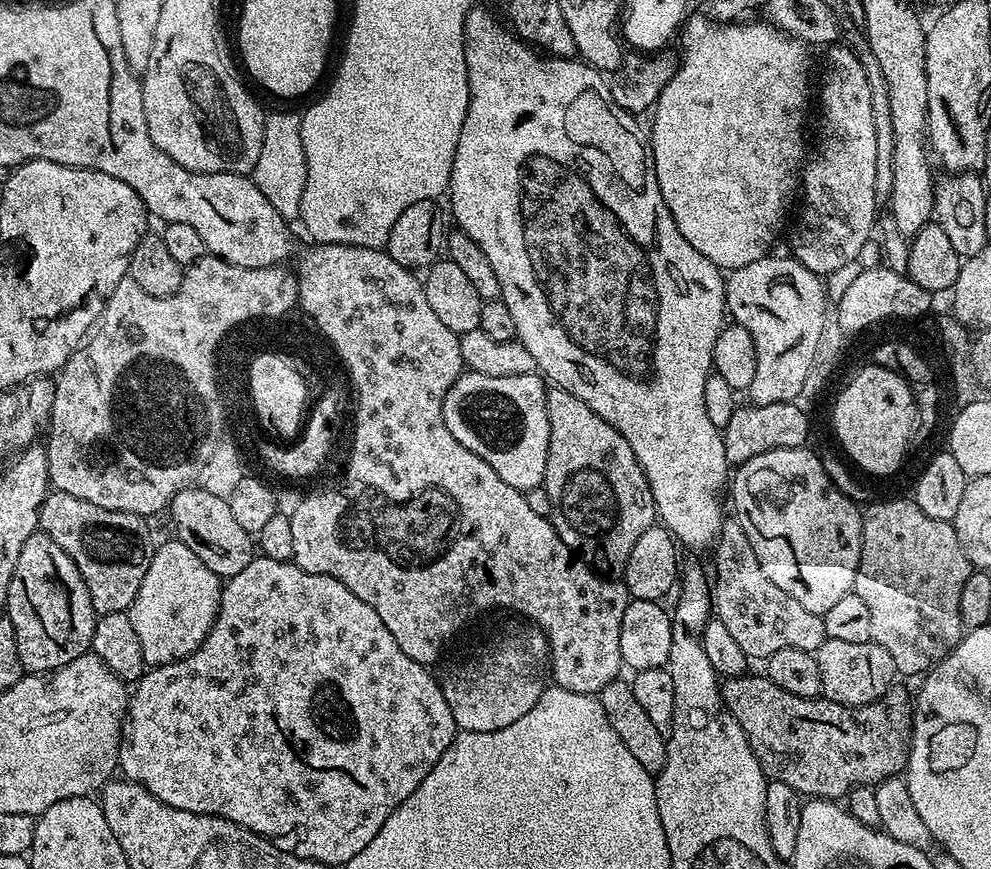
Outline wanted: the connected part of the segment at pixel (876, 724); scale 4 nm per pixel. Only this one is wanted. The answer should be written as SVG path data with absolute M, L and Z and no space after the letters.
M752 675L727 677L721 683L721 696L728 712L746 734L747 744L768 780L785 782L802 796L840 800L855 786L875 786L907 769L914 707L911 691L893 684L882 698L872 703L846 707L823 696L808 699L790 694L765 675Z

